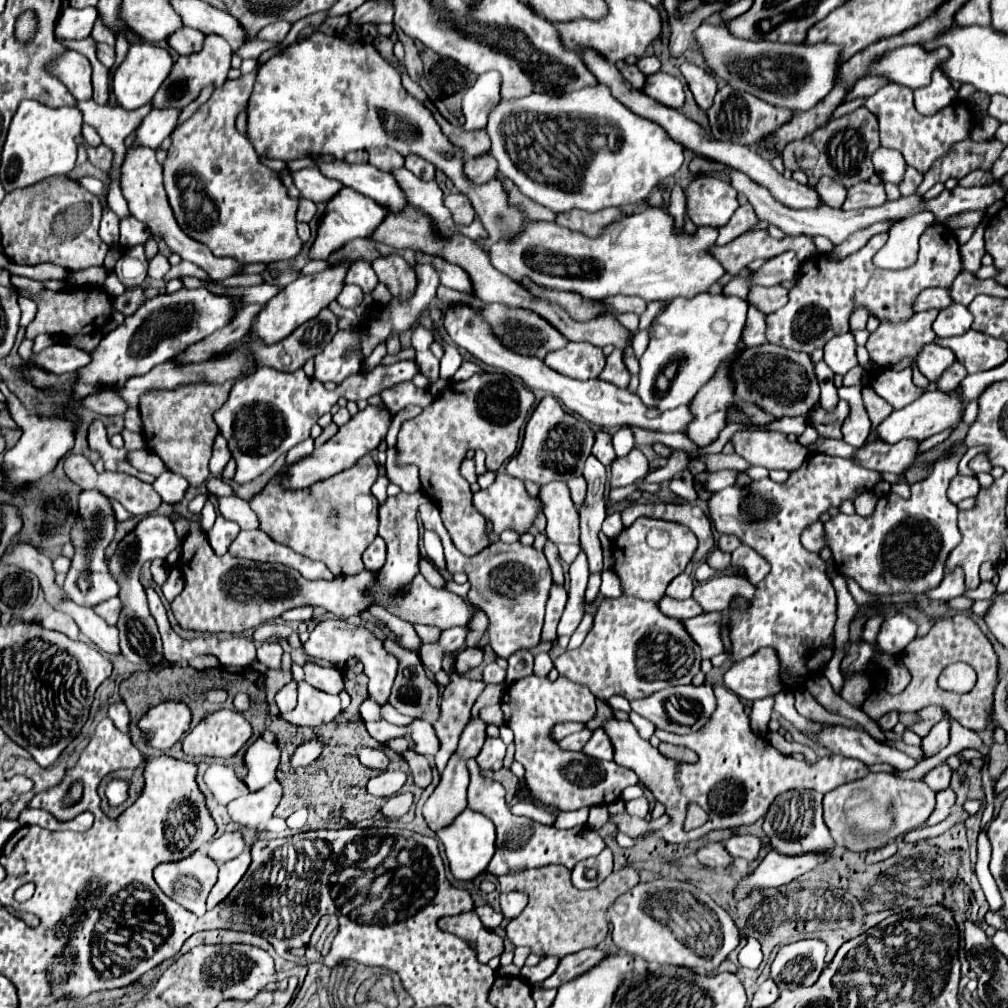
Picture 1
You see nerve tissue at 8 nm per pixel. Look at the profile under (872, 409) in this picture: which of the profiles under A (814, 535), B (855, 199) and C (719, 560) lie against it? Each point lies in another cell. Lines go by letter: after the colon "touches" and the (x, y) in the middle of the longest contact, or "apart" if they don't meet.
A: apart
B: apart
C: apart

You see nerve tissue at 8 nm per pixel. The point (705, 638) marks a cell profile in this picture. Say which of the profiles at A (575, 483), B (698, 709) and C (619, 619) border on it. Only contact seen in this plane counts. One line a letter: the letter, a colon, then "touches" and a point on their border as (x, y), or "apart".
A: apart
B: apart
C: touches (693, 638)

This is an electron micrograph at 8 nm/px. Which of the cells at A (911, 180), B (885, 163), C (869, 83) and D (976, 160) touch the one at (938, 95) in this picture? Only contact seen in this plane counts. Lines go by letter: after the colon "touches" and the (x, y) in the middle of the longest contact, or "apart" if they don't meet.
A: apart
B: apart
C: apart
D: apart

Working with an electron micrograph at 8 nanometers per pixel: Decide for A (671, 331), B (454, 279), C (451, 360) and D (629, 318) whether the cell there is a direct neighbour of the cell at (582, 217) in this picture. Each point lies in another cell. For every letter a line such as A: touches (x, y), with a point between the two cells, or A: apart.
A: apart
B: apart
C: apart
D: apart

